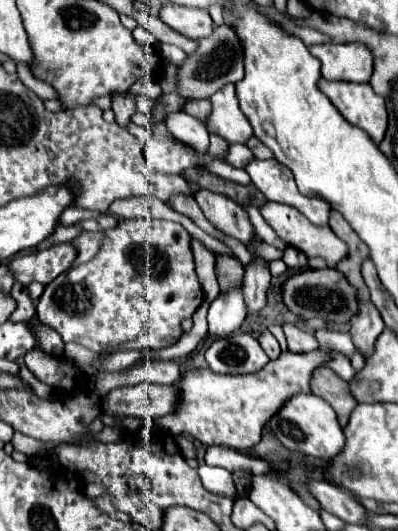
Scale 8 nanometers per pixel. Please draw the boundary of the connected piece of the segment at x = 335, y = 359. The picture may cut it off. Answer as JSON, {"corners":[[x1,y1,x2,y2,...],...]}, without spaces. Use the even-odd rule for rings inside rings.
{"corners":[[328,351,328,353,332,355,332,361,328,361,328,367,334,369,344,381,350,381,354,377,354,369,352,369,350,361,342,353,338,353,338,351]]}

